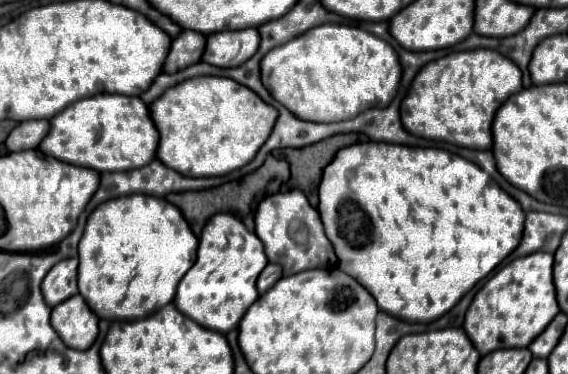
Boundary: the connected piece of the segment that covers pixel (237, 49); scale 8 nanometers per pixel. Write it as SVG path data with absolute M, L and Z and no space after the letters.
M254 27L212 33L206 39L202 61L216 67L238 67L256 53L256 47L260 47L260 35L256 35Z

